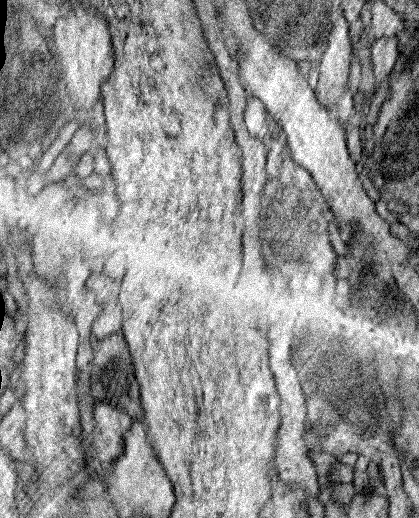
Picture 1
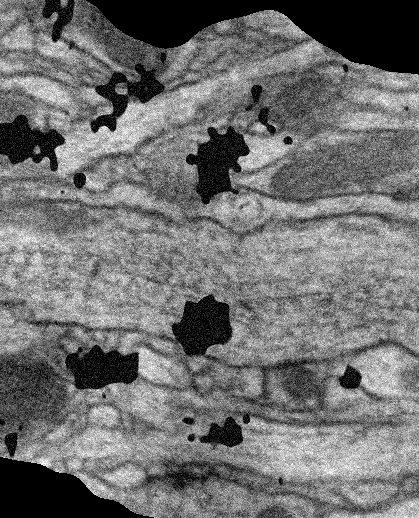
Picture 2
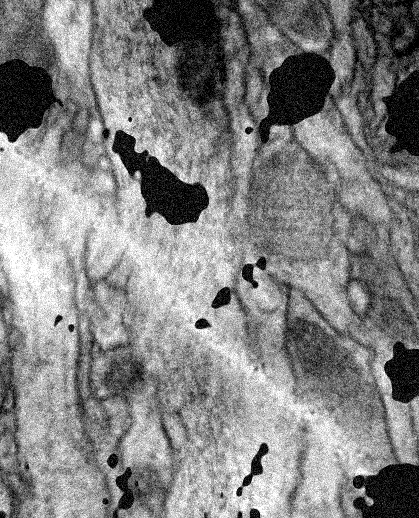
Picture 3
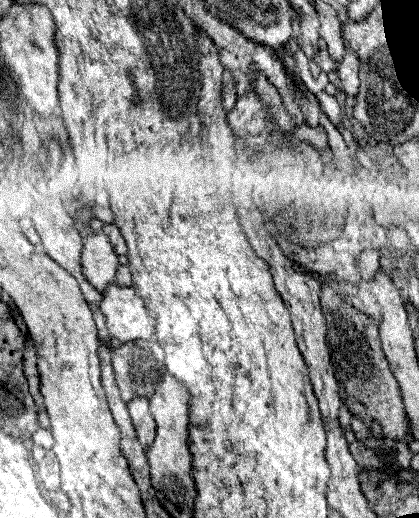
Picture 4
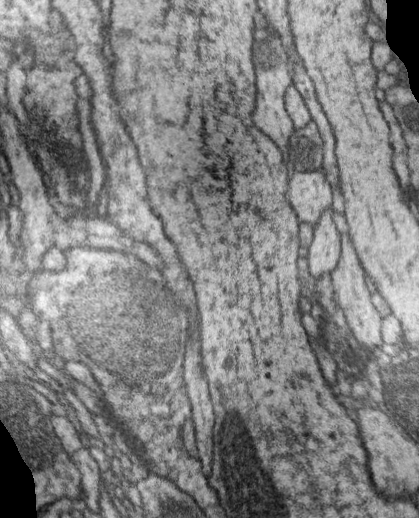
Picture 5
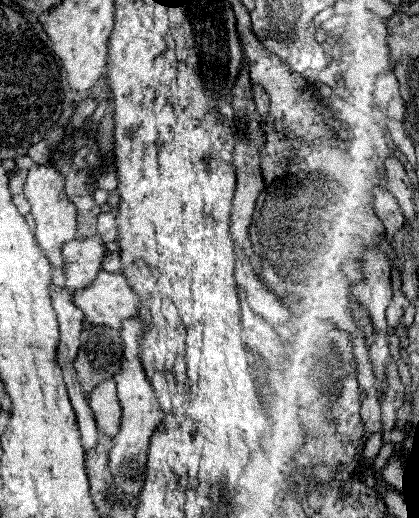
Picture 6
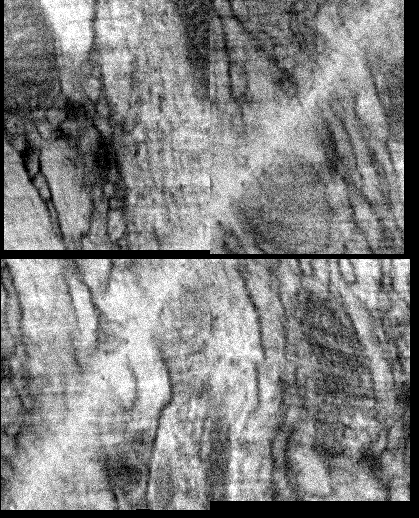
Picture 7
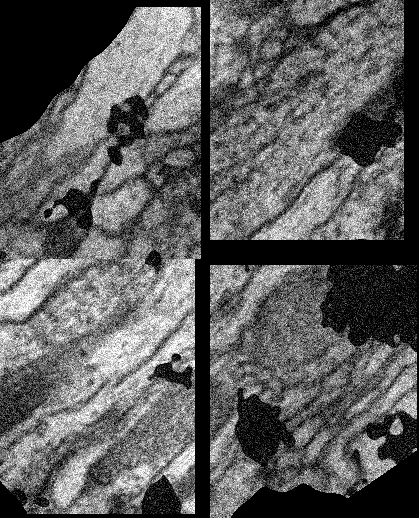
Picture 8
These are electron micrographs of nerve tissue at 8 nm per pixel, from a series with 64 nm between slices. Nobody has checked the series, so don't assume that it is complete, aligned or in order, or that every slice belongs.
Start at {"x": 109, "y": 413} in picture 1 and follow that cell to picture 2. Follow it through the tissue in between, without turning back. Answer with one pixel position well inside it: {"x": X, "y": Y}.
{"x": 335, "y": 394}

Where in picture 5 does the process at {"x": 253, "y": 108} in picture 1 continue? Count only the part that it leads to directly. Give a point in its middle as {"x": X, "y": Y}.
{"x": 187, "y": 434}

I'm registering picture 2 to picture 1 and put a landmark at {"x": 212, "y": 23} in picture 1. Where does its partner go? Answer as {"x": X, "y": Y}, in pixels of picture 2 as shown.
{"x": 7, "y": 196}

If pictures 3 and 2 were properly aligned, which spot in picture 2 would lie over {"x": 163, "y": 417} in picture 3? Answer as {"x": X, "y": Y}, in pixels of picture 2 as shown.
{"x": 345, "y": 348}

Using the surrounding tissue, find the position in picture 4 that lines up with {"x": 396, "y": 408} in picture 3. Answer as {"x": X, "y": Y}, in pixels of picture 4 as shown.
{"x": 410, "y": 384}

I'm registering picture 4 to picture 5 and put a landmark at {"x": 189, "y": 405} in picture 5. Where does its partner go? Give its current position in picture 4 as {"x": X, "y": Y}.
{"x": 227, "y": 117}

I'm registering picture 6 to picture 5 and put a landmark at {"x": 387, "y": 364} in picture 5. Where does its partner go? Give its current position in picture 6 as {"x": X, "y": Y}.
{"x": 37, "y": 149}

